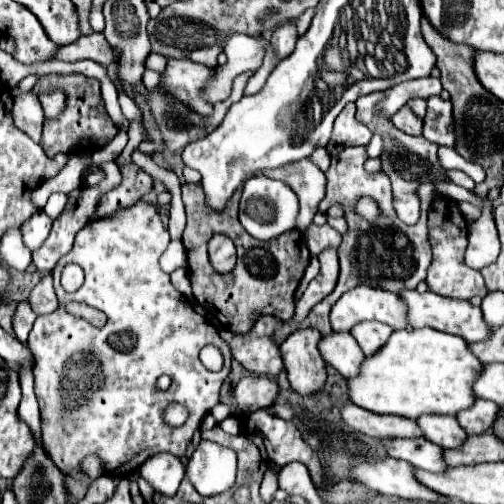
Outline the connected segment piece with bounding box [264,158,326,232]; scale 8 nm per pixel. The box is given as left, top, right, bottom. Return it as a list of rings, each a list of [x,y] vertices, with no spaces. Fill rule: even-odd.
[[[306,158],[300,162],[290,162],[288,166],[264,170],[264,174],[268,178],[282,180],[284,184],[288,184],[296,192],[296,196],[300,200],[296,228],[300,232],[304,232],[312,224],[312,218],[318,210],[318,202],[324,198],[324,190],[326,190],[324,172],[310,158]]]

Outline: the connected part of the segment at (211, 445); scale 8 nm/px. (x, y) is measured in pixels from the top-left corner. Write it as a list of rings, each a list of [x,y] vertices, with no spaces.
[[[200,440],[188,462],[188,478],[202,496],[216,496],[236,484],[236,452],[210,440]]]

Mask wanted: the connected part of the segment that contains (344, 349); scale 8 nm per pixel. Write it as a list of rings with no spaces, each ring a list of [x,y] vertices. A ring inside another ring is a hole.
[[[332,332],[320,342],[320,352],[324,360],[334,366],[344,378],[356,378],[360,374],[360,362],[364,362],[364,352],[348,332]]]

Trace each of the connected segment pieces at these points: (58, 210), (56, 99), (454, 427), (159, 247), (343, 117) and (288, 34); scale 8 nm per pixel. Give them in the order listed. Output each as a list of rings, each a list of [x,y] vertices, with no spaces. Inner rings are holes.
[[[58,192],[58,194],[52,194],[50,198],[48,198],[48,204],[44,206],[44,212],[52,218],[52,220],[56,220],[60,214],[62,214],[62,210],[64,210],[64,206],[66,206],[66,194],[62,194],[62,192]]]
[[[52,90],[52,92],[42,94],[40,102],[42,102],[44,110],[46,110],[46,116],[56,118],[60,114],[60,110],[64,108],[64,94],[60,90]]]
[[[430,414],[430,416],[420,416],[416,422],[424,432],[424,436],[442,448],[450,450],[460,448],[468,438],[468,434],[462,430],[462,426],[456,422],[454,416]]]
[[[140,200],[132,208],[116,210],[112,216],[94,220],[84,226],[78,232],[70,254],[66,254],[52,270],[54,290],[60,306],[52,314],[36,318],[26,346],[36,356],[34,378],[36,398],[42,414],[42,440],[48,456],[52,456],[52,462],[68,476],[84,478],[84,474],[78,472],[78,466],[86,454],[100,456],[108,464],[108,470],[120,476],[124,476],[126,470],[136,470],[158,452],[172,452],[174,456],[182,456],[188,442],[192,440],[194,430],[200,426],[202,416],[218,404],[222,382],[230,372],[232,354],[228,344],[220,338],[218,330],[204,316],[194,312],[188,300],[172,286],[170,276],[162,272],[158,260],[168,244],[170,236],[160,220],[156,206]],[[66,264],[78,264],[86,274],[82,288],[74,294],[64,292],[60,286],[60,274]],[[70,300],[84,302],[92,308],[102,310],[108,316],[106,326],[98,330],[90,322],[68,314],[62,306]],[[206,344],[214,344],[216,348],[220,348],[224,356],[224,366],[220,372],[206,370],[198,360],[198,352]],[[162,374],[168,374],[172,378],[172,384],[166,392],[160,392],[156,388],[156,380]],[[170,402],[180,402],[190,410],[186,424],[180,428],[168,426],[162,418],[164,408]]]
[[[348,104],[336,118],[334,122],[334,132],[332,138],[326,146],[330,154],[336,154],[336,150],[342,150],[344,146],[366,146],[372,138],[372,132],[360,124],[356,118],[356,106]]]
[[[288,22],[288,24],[284,24],[284,26],[274,30],[270,44],[272,44],[276,56],[282,60],[282,58],[292,54],[292,48],[296,46],[296,40],[298,40],[296,26],[294,26],[294,22]]]

